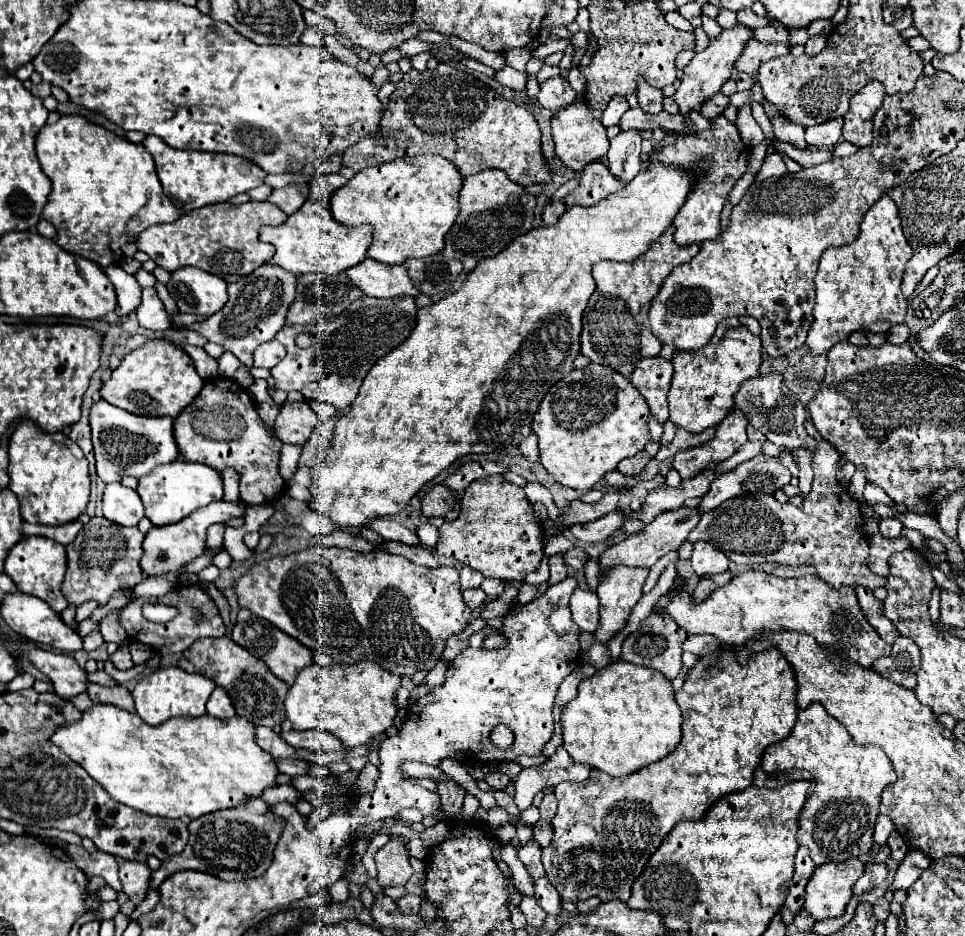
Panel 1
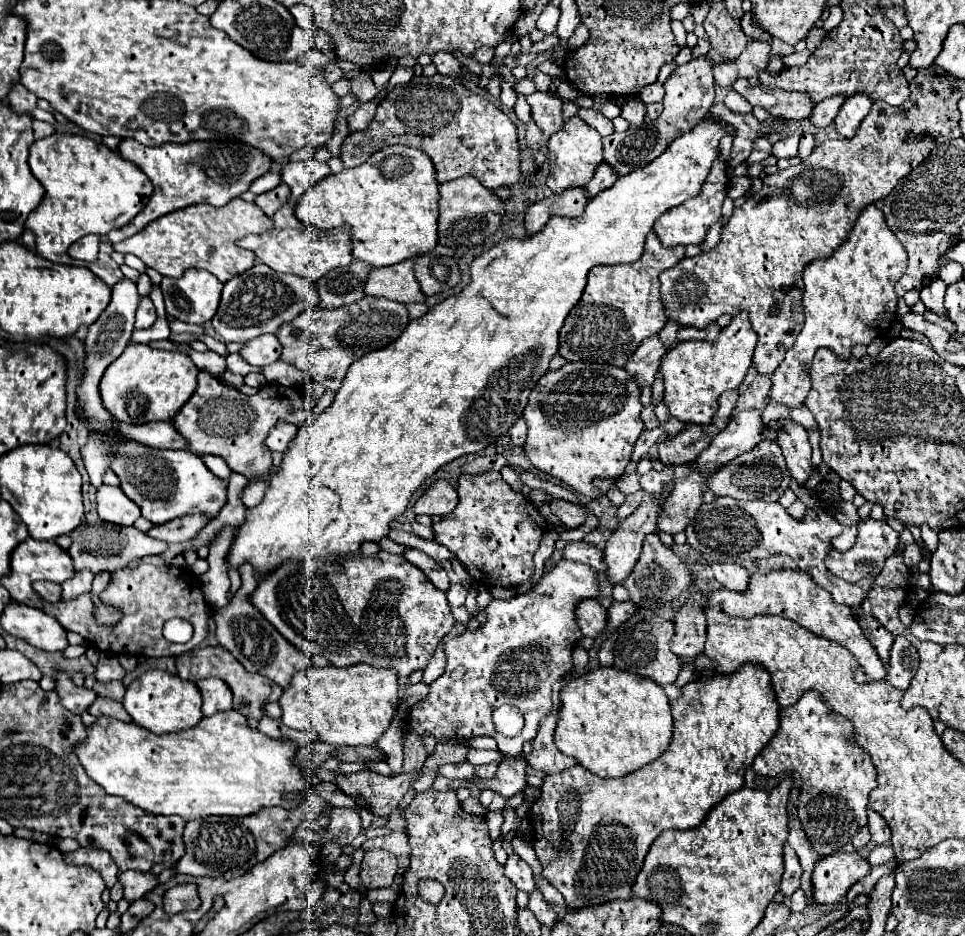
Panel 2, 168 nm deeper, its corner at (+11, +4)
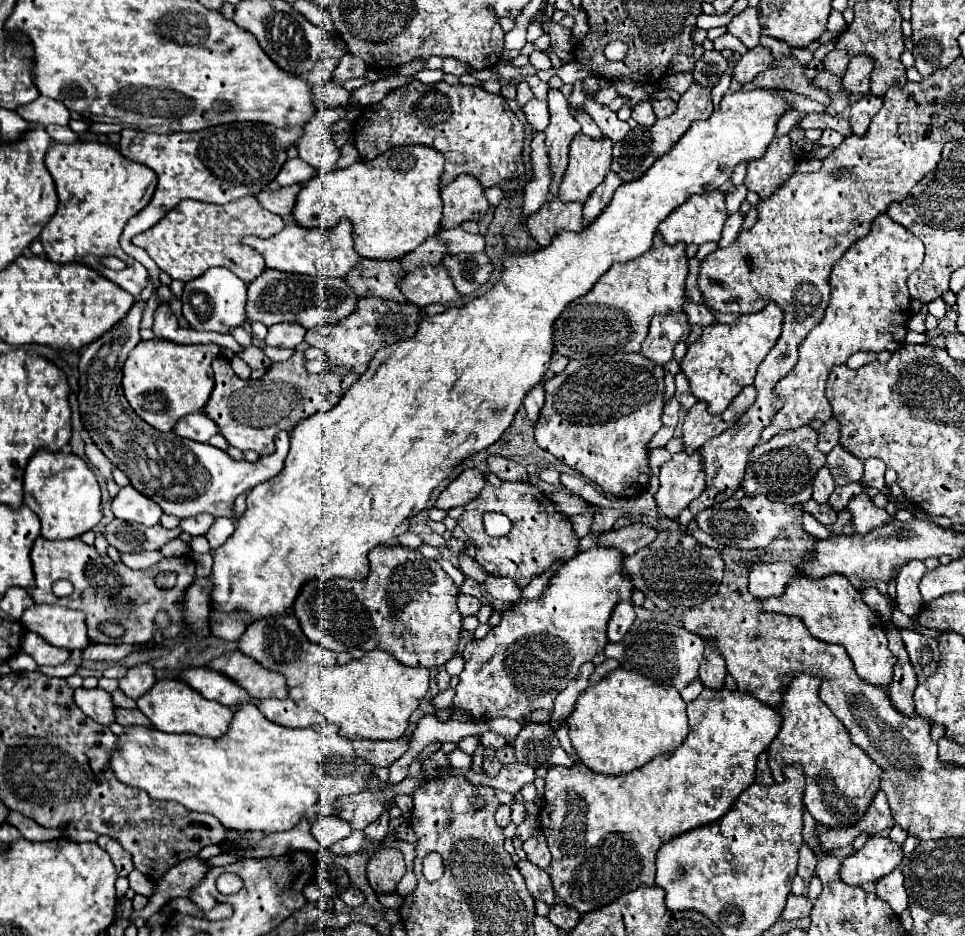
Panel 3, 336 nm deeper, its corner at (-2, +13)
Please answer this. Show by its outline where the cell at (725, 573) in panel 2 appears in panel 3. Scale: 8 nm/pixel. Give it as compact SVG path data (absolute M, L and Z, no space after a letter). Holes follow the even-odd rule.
M789 562L773 564L753 564L749 568L749 592L761 600L781 596L787 584L799 574L799 570Z

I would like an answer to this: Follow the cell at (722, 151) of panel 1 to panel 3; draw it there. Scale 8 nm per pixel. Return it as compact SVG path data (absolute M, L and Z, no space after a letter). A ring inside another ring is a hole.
M715 190L715 192L705 194L705 196L695 196L695 198L687 200L683 206L679 206L677 210L673 210L659 224L659 232L665 240L665 244L673 246L677 242L685 242L685 244L697 244L699 246L699 244L705 244L705 242L719 242L725 220L727 220L725 194L721 190Z

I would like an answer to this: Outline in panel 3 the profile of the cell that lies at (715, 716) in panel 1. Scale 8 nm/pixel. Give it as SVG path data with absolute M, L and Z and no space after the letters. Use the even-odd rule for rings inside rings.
M703 690L697 700L687 704L687 716L691 730L685 742L677 750L661 754L629 774L605 776L587 770L583 764L575 764L573 768L551 766L547 770L545 806L543 816L539 814L539 824L553 856L547 874L553 880L555 894L579 914L603 908L637 886L655 884L653 868L661 844L727 814L737 796L753 784L757 756L769 748L779 732L779 714L775 708L741 690ZM581 802L585 804L585 822L581 822Z

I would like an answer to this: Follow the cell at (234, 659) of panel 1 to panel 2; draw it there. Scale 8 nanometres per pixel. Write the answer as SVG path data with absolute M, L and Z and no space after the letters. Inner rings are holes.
M216 645L216 647L200 647L200 649L194 649L190 653L184 653L184 655L176 657L176 669L178 669L178 675L182 679L194 681L194 683L198 679L202 679L202 677L218 677L218 679L222 679L234 693L234 711L238 711L238 713L242 713L246 717L254 717L254 719L262 717L264 705L268 701L278 701L283 693L283 689L276 683L272 683L270 679L266 679L266 677L262 677L258 673L248 673L232 657L232 653L226 651L220 645Z

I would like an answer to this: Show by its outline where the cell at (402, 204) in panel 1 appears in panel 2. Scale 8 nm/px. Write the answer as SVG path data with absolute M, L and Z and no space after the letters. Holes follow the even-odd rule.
M390 145L376 151L368 161L354 169L344 169L336 175L328 175L318 185L314 185L300 201L296 213L298 217L318 229L334 229L344 223L352 225L352 255L354 259L366 261L374 267L388 267L406 261L414 255L424 255L436 247L438 237L438 181L432 159L414 147Z

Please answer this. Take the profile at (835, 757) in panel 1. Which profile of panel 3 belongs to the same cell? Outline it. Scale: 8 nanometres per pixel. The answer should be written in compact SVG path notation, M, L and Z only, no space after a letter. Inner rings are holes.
M797 674L787 688L783 688L783 702L777 708L781 716L781 728L769 746L769 768L776 783L784 781L782 772L785 764L801 764L807 778L805 788L805 810L823 826L851 826L855 824L871 804L871 798L879 790L879 780L883 770L871 762L871 758L851 742L843 722L829 710L829 706L819 698L819 678L811 674Z

